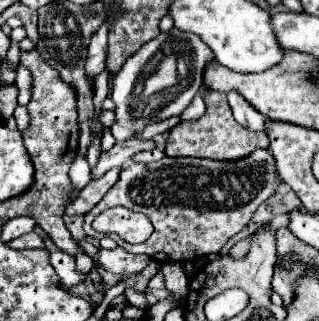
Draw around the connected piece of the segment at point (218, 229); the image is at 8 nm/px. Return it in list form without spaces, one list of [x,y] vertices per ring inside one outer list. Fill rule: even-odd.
[[[258,149],[254,155],[238,163],[222,163],[212,159],[192,157],[164,157],[156,163],[132,163],[122,169],[118,183],[104,195],[104,199],[84,215],[84,231],[88,237],[102,239],[92,229],[92,221],[108,207],[124,205],[150,217],[154,233],[140,245],[124,241],[130,253],[146,253],[158,263],[184,263],[196,257],[218,253],[224,243],[242,231],[258,205],[274,193],[287,193],[291,188],[280,181],[274,157],[268,149]]]

